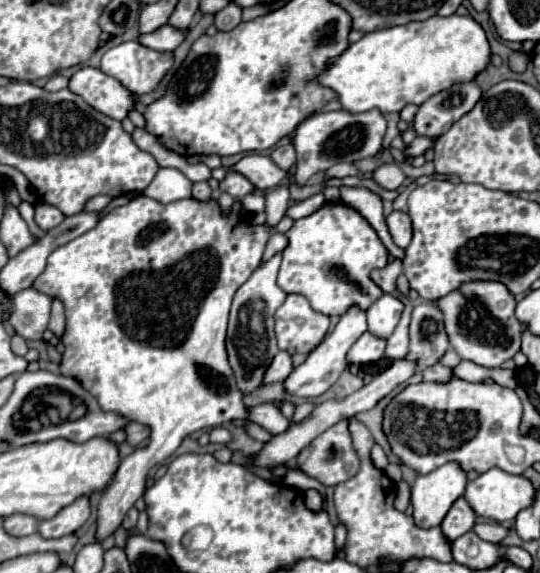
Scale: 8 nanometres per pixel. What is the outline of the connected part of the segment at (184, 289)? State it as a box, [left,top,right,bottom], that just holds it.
[32,197,292,541]

